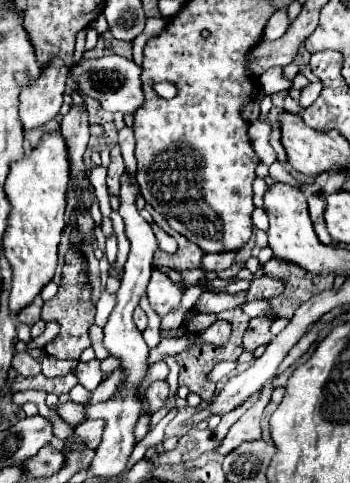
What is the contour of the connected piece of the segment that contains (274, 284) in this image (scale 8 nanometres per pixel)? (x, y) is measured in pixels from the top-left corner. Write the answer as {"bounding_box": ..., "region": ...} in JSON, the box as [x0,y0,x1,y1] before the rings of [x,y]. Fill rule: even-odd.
{"bounding_box":[248,277,284,299],"region":[[[260,277],[254,279],[252,285],[248,287],[248,295],[266,295],[266,299],[272,299],[272,291],[284,291],[284,283],[280,283],[280,279],[268,279],[268,277]]]}

